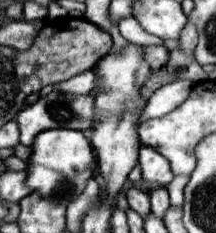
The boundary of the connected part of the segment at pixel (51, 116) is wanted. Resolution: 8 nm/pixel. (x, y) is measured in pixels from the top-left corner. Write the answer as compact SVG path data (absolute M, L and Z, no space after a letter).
M52 91L46 97L40 97L36 103L24 107L18 113L18 127L20 127L20 143L22 145L32 145L34 137L40 131L46 129L56 129L56 127L70 127L78 131L92 131L94 129L94 119L96 119L96 109L94 109L94 97L98 91L86 93L86 95L74 95L74 93L62 93L62 91Z

